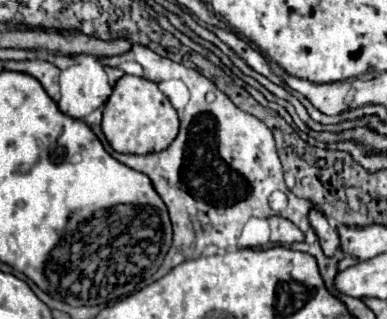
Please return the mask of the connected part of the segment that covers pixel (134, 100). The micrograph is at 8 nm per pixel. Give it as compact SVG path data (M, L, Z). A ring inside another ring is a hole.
M124 74L116 82L114 92L106 102L102 116L102 132L116 152L124 154L162 152L172 144L172 140L178 134L178 114L170 100L160 92L156 82Z

